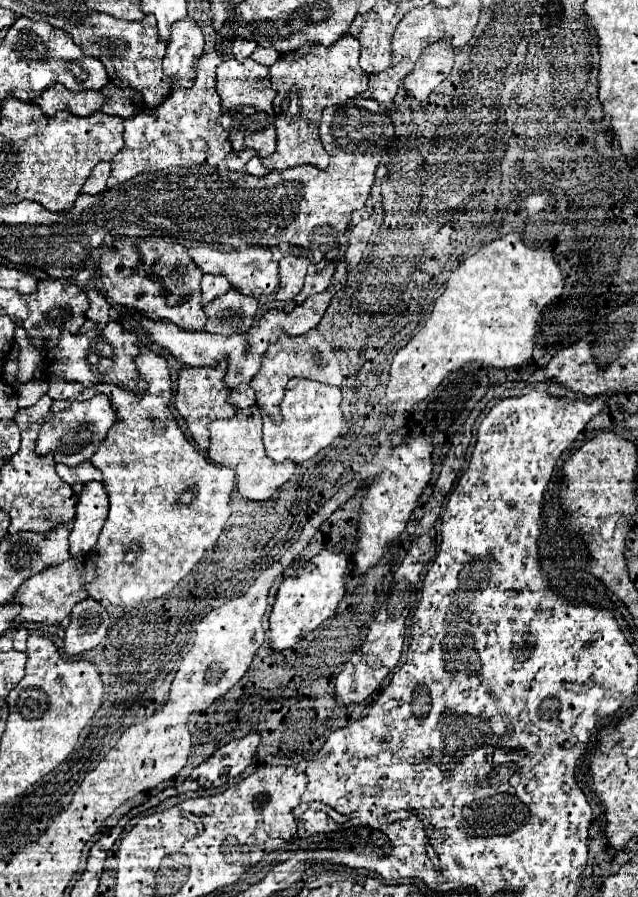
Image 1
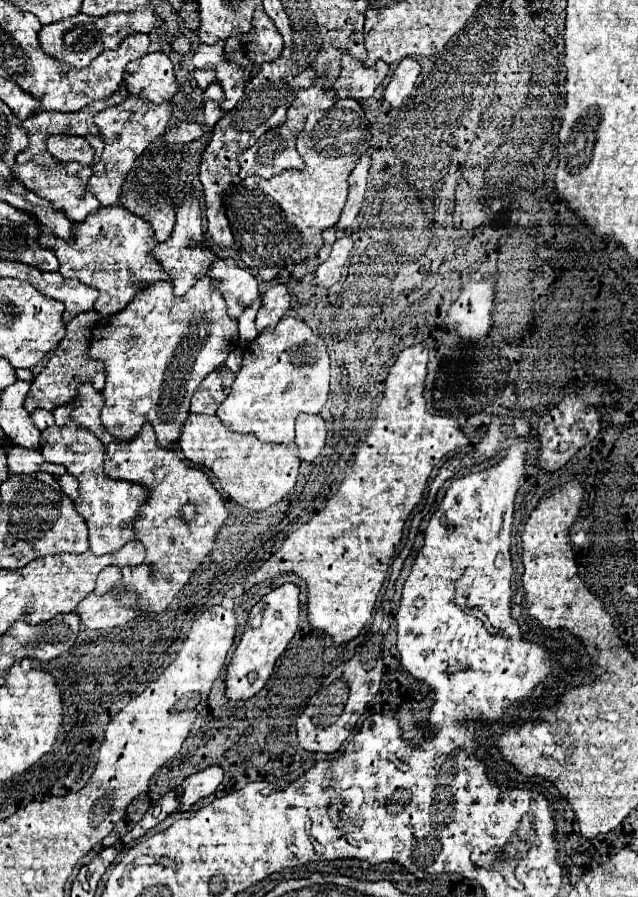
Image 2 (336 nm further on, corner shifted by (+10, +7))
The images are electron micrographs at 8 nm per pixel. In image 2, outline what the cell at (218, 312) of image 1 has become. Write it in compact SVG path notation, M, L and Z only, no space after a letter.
M210 275L198 277L196 285L186 295L174 295L170 281L156 281L140 289L134 299L116 315L100 319L92 327L90 357L106 363L106 387L102 391L106 405L102 407L102 425L120 441L132 439L144 423L152 423L156 439L164 447L180 437L180 427L190 411L190 399L200 381L220 367L232 349L238 347L238 323L226 311L226 301L220 295Z

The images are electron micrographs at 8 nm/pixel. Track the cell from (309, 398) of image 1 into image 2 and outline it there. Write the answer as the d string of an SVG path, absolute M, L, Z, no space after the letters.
M300 413L296 419L296 439L298 457L302 461L312 461L320 455L326 445L326 423L320 415Z

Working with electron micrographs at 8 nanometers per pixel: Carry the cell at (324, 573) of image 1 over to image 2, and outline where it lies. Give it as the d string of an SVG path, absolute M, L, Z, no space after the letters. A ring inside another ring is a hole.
M284 583L276 589L272 589L270 593L266 593L250 611L250 619L248 619L248 629L244 631L232 661L228 665L228 675L226 675L226 695L230 699L250 699L252 695L256 695L268 681L268 677L274 671L274 663L276 659L282 655L282 651L286 649L286 645L290 643L290 639L296 635L298 631L298 623L300 623L300 587L294 583ZM254 619L262 619L260 625L254 623Z

